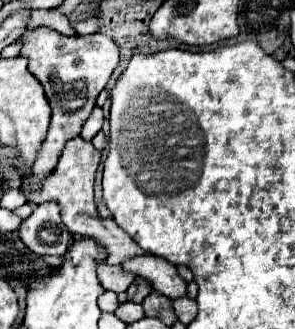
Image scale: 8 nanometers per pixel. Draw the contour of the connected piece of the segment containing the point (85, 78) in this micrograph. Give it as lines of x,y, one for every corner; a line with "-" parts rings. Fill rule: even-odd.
38,27
34,31
28,29
22,35
22,43
24,45
20,55
30,61
28,71
42,83
46,99
50,101
50,107
54,111
50,119
50,129
30,169
30,179
24,183
26,189
38,189
46,181
46,175
54,171
54,165
58,165
64,145
80,135
82,125
96,105
96,97
106,87
112,71
118,65
118,47
112,39
108,39
108,35
102,33
66,37
50,27

